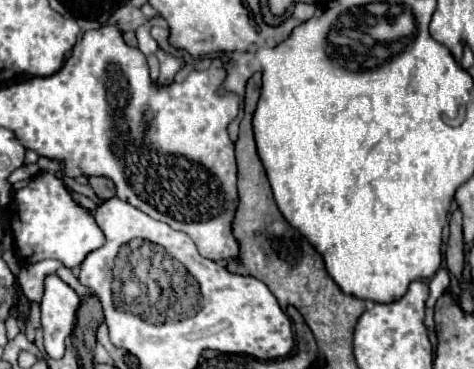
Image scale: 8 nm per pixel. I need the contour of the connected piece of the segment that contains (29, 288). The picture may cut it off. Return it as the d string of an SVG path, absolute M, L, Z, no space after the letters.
M46 259L46 261L34 263L34 265L22 267L18 281L20 281L20 287L28 301L40 305L42 291L44 291L44 279L46 279L46 275L54 275L58 267L60 267L60 263L54 259Z

